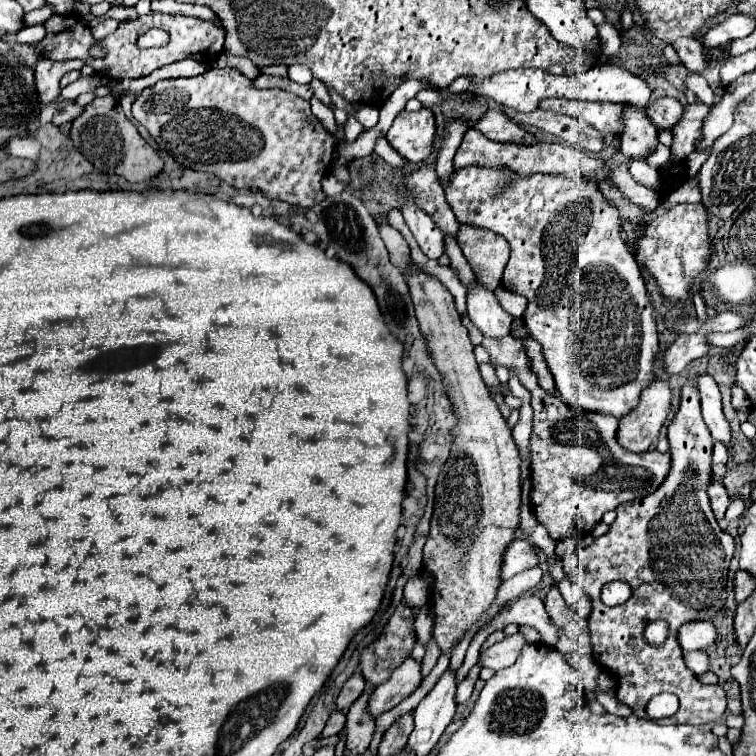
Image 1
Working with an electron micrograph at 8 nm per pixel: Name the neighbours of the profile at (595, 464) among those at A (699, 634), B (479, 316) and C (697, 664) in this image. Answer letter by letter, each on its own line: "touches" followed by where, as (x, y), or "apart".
A: apart
B: touches (497, 338)
C: apart

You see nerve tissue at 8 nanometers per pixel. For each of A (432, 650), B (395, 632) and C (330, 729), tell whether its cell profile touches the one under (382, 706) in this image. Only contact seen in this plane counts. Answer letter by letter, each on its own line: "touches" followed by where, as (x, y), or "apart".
A: touches (421, 671)
B: touches (394, 669)
C: apart

